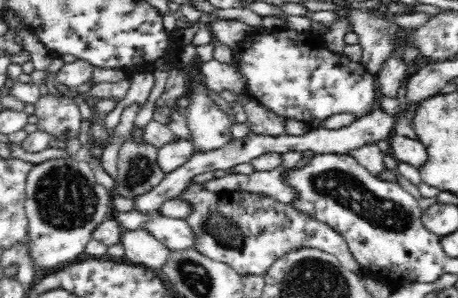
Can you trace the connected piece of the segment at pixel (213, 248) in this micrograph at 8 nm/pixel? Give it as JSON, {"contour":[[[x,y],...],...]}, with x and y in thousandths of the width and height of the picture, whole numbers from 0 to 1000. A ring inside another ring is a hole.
{"contour":[[[419,614],[400,634],[389,664],[419,688],[419,715],[406,721],[406,755],[424,785],[424,829],[450,862],[504,889],[524,923],[574,923],[598,869],[653,819],[675,819],[731,856],[755,903],[790,936],[801,919],[764,852],[755,805],[712,748],[686,742],[633,685],[618,685],[581,654],[485,648],[456,634],[450,614]]]}

